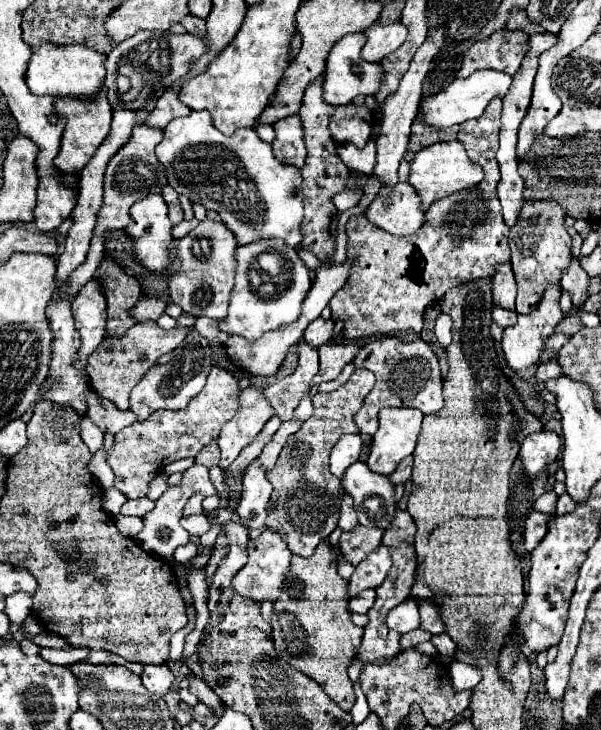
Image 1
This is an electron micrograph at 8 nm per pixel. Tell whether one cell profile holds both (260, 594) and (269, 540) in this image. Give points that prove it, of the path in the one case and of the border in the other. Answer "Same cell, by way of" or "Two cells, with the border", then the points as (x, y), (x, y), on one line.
Same cell, by way of (268, 582), (278, 547)

